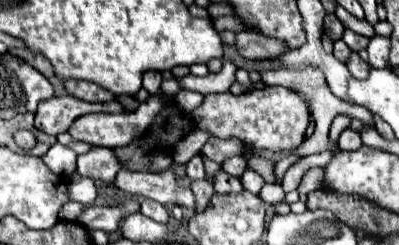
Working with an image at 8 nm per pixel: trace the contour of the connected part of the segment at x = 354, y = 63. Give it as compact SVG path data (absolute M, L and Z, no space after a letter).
M352 52L352 56L350 56L350 60L346 62L346 66L348 66L348 70L352 72L352 76L358 78L358 80L364 80L364 78L368 76L368 72L372 70L370 64L364 62L356 52Z

